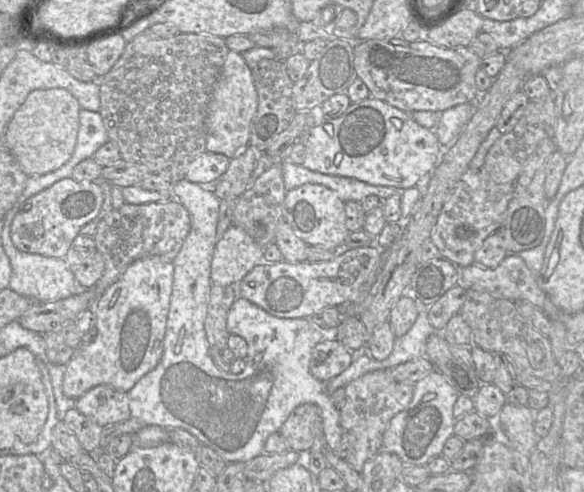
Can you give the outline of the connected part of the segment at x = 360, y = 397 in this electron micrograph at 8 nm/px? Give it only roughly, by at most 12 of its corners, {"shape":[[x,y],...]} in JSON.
{"shape":[[375,370],[345,387],[340,425],[356,438],[344,460],[361,474],[414,385]]}

